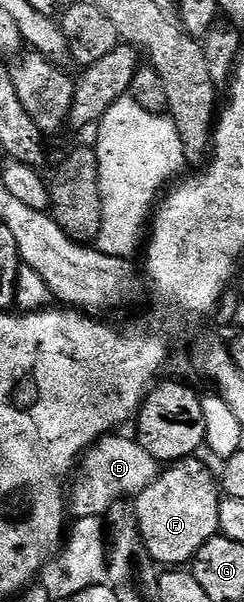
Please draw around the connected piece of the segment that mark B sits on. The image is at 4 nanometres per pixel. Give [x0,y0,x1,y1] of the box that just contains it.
[68,435,160,518]

